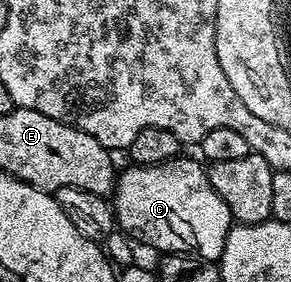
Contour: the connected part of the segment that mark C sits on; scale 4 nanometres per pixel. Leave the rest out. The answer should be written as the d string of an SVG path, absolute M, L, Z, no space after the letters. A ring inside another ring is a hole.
M177 157L153 167L128 165L125 171L123 168L117 174L114 192L116 221L119 230L125 235L136 241L141 239L148 247L157 247L160 253L179 253L205 261L216 261L226 245L226 237L234 220L226 201L214 193L214 185L210 185L205 164L199 158L184 158Z

